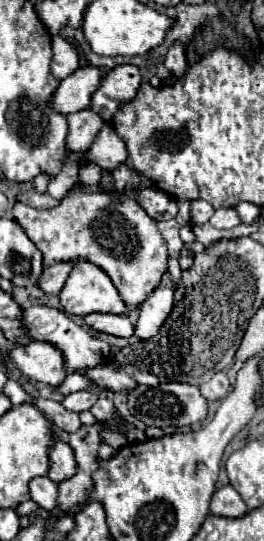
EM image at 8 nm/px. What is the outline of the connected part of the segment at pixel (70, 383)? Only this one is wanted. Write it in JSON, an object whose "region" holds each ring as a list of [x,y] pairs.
{"region":[[[69,373],[65,377],[65,381],[55,387],[55,393],[69,395],[69,393],[75,393],[75,391],[81,391],[81,389],[89,389],[89,387],[91,387],[91,383],[87,381],[87,377],[79,375],[79,373]]]}

